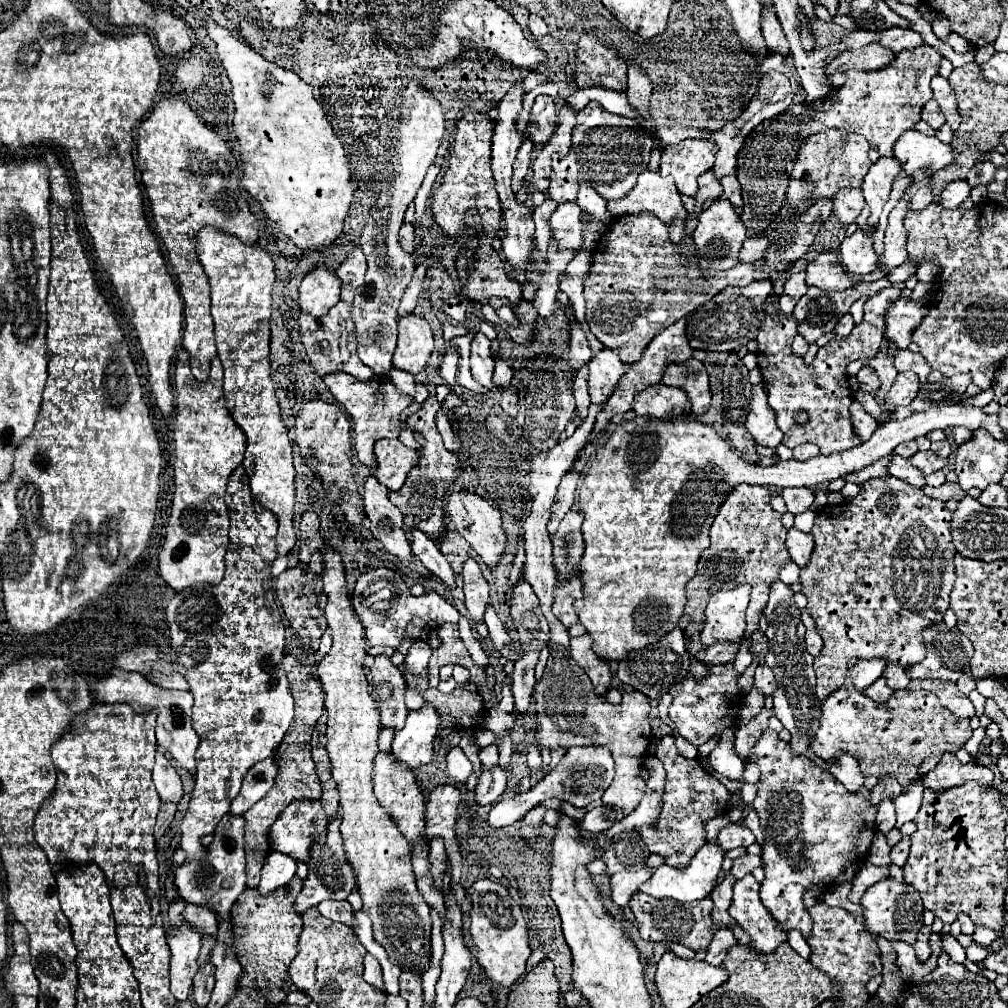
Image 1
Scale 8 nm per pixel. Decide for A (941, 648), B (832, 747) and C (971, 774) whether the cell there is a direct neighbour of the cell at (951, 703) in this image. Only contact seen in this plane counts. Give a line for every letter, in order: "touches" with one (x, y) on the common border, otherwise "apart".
A: touches (933, 679)
B: touches (942, 704)
C: apart

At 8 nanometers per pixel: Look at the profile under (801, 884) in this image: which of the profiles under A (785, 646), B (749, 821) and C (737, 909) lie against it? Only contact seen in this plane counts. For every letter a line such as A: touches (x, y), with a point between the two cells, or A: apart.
A: touches (793, 753)
B: touches (759, 824)
C: touches (766, 909)

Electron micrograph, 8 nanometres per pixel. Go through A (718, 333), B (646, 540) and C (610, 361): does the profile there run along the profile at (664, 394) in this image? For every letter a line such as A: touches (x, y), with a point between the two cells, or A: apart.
A: apart
B: touches (662, 418)
C: apart

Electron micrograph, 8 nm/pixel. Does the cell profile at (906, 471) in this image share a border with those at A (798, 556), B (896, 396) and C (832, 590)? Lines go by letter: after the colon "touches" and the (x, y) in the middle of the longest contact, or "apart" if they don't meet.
A: apart
B: apart
C: touches (905, 481)

